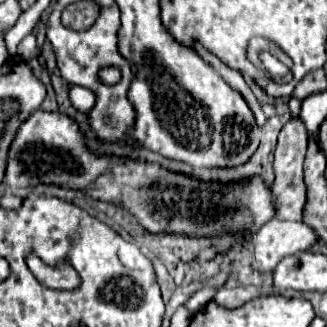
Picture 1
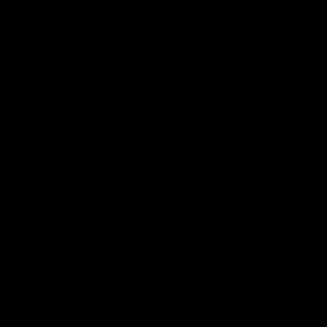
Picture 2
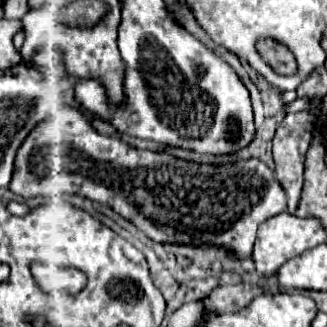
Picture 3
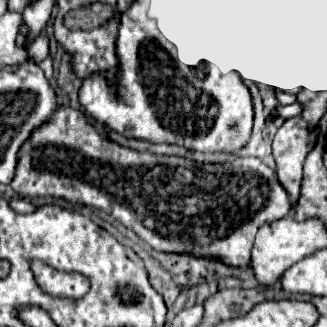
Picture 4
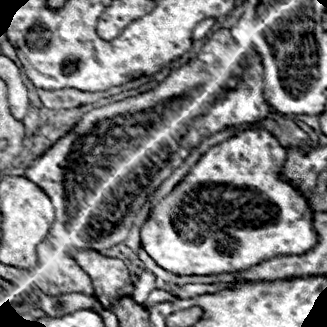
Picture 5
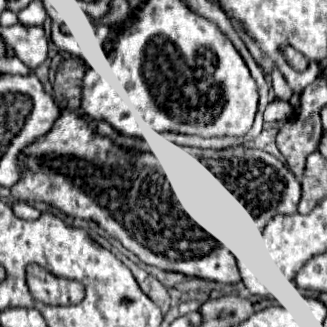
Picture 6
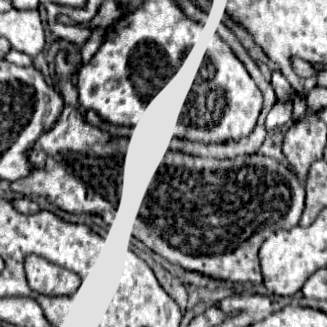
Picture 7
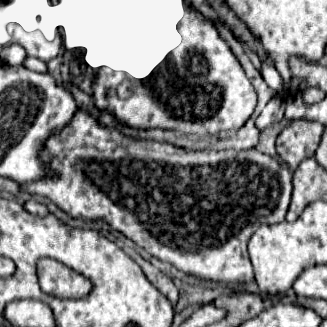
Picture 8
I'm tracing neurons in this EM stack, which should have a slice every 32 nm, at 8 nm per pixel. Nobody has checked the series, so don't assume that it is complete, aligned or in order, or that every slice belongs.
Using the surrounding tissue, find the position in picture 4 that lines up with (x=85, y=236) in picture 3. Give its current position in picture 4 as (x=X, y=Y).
(x=85, y=240)

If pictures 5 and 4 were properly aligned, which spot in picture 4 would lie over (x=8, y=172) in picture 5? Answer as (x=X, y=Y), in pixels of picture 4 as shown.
(x=255, y=286)

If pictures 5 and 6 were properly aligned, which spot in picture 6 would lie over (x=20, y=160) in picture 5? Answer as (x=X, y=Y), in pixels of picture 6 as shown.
(x=229, y=289)

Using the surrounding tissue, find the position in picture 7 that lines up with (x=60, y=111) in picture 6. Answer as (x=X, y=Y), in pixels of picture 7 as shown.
(x=59, y=103)

